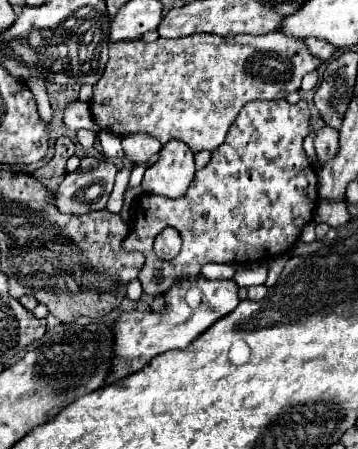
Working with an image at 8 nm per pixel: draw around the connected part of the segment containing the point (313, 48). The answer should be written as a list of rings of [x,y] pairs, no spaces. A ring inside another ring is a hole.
[[[307,38],[305,44],[307,44],[309,54],[315,56],[315,58],[319,58],[319,60],[323,60],[323,62],[329,60],[331,54],[335,52],[335,48],[333,48],[331,44],[325,44],[325,40],[313,40],[313,38]]]

